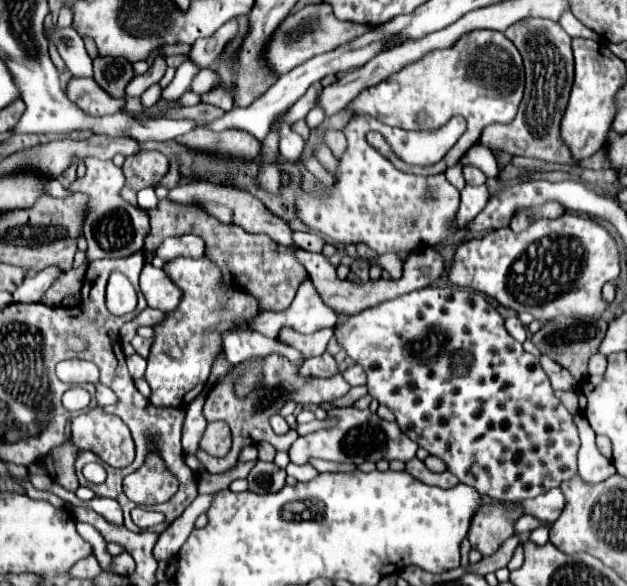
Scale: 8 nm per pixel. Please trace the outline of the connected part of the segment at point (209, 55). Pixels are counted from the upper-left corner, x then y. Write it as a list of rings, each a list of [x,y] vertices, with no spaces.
[[[228,21],[228,25],[220,27],[212,37],[200,39],[196,41],[196,45],[192,45],[192,51],[188,55],[190,61],[194,61],[198,67],[214,67],[224,45],[236,37],[236,21]]]

